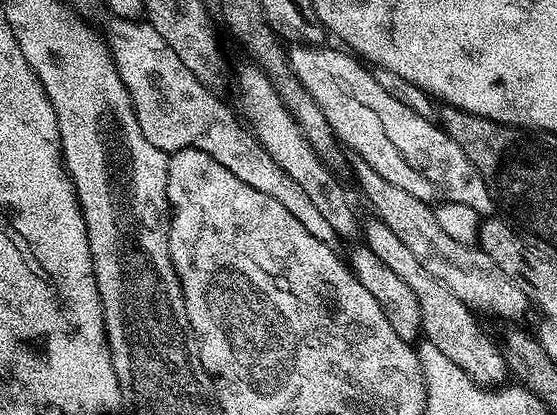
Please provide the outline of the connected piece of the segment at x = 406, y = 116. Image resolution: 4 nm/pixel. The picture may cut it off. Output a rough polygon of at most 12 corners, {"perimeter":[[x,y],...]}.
{"perimeter":[[355,54],[288,60],[337,140],[390,185],[493,214],[443,126],[390,97]]}

